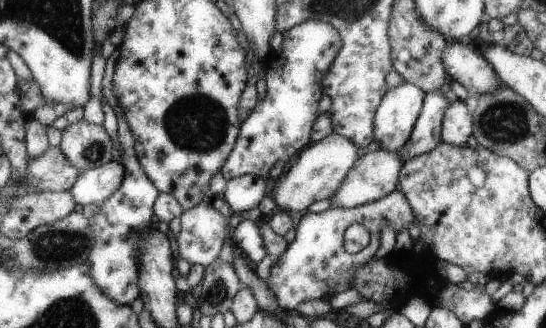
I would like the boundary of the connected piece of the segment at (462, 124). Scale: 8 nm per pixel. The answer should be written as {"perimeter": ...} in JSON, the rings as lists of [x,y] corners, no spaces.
{"perimeter":[[[452,97],[441,123],[442,141],[459,146],[466,144],[473,133],[473,115],[467,103],[460,98]]]}

